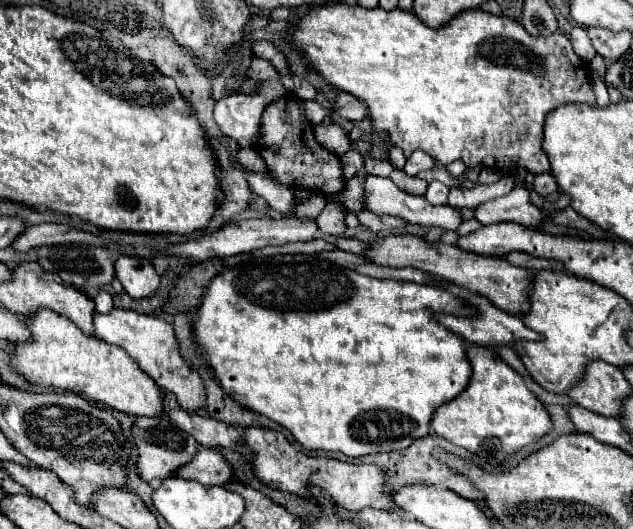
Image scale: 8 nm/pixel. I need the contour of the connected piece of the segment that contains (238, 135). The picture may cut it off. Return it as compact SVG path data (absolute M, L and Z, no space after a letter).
M278 79L260 81L258 87L260 91L256 91L256 95L234 93L222 97L214 109L214 119L220 131L226 137L234 139L240 147L256 145L260 137L260 123L266 105L272 103L274 99L284 97L286 93L284 85Z

